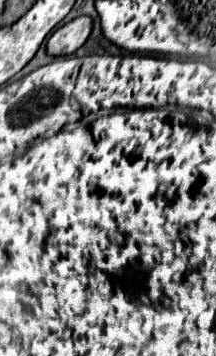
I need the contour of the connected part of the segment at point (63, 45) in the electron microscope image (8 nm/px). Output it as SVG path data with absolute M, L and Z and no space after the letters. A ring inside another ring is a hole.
M78 16L76 20L60 26L48 40L48 54L50 56L70 56L74 54L90 36L92 32L92 18L90 16Z

